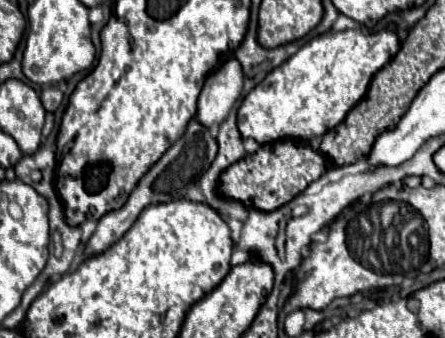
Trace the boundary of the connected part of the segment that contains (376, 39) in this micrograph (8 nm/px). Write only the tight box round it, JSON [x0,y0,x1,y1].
[237,24,399,144]

